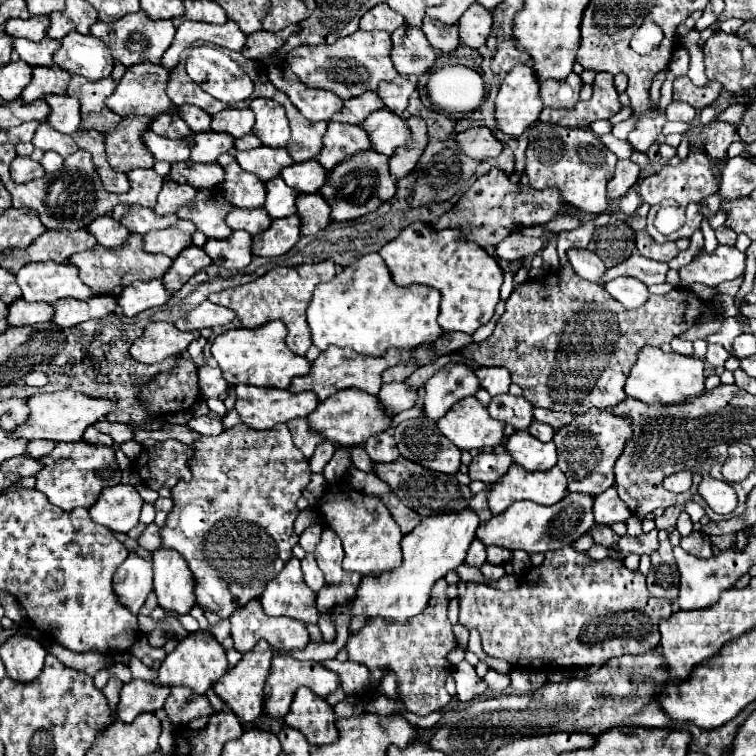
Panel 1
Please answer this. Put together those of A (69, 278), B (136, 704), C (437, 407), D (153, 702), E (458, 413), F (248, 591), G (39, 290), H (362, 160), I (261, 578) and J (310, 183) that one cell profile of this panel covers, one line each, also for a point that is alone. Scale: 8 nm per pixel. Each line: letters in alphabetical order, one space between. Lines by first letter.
A G
B D
C
E
F I
H
J

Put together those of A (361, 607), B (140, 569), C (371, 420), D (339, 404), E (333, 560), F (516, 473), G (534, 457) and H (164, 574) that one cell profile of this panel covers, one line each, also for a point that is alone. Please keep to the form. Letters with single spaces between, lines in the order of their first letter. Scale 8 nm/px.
A
B
C D
E
F
G
H

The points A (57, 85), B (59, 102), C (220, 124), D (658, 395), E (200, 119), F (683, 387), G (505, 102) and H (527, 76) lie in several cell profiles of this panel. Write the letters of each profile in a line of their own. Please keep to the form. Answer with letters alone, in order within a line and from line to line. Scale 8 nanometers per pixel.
A
B
C
D F
E
G H

